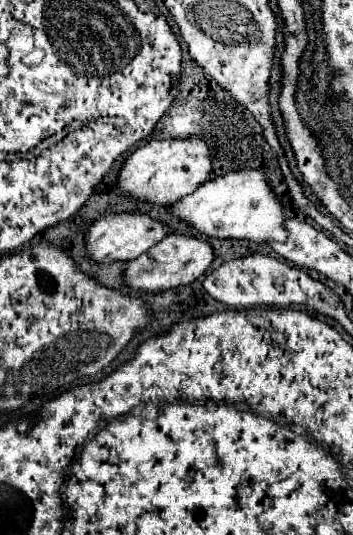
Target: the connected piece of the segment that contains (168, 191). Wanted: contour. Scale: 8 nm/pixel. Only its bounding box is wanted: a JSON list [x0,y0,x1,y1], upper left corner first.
[117,136,211,206]

